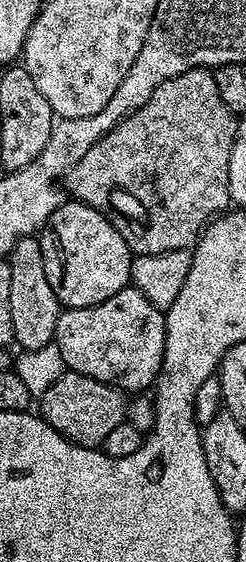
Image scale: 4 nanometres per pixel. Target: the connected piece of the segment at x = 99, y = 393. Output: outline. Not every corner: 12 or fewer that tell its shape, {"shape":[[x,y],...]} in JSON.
{"shape":[[62,371],[39,415],[84,448],[126,423],[122,389]]}

